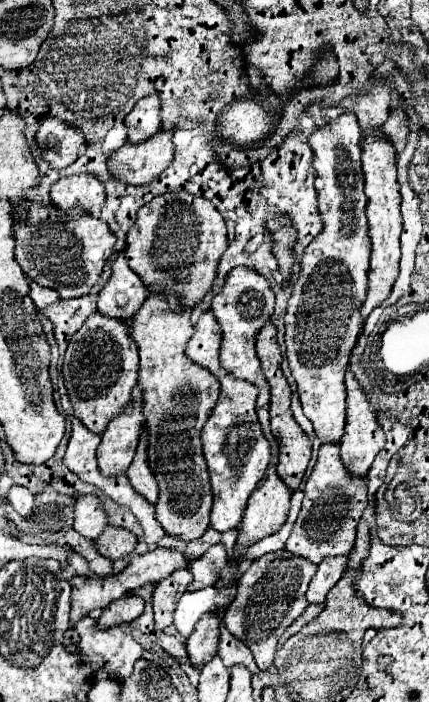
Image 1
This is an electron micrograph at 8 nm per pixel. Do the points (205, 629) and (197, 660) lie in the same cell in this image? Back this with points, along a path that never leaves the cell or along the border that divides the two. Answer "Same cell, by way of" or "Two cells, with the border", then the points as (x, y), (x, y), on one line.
Same cell, by way of (194, 644)

